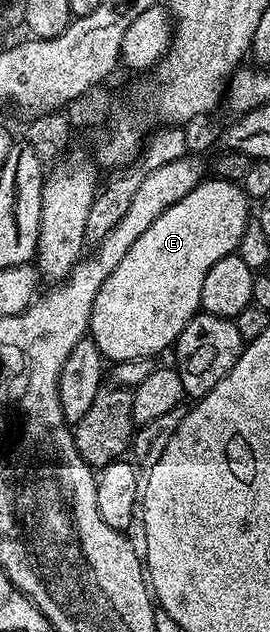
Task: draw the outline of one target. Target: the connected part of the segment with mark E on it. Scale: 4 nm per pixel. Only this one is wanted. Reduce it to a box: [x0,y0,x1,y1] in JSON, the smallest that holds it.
[88,179,251,362]

